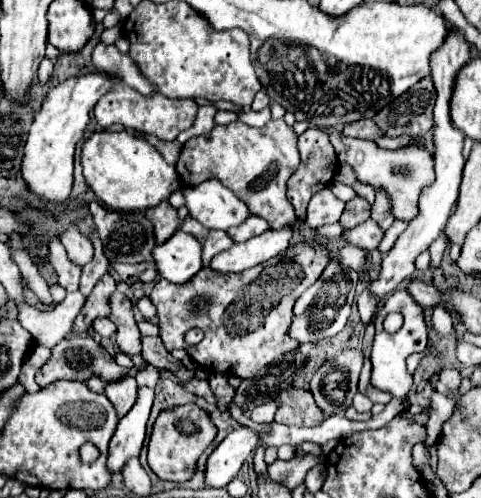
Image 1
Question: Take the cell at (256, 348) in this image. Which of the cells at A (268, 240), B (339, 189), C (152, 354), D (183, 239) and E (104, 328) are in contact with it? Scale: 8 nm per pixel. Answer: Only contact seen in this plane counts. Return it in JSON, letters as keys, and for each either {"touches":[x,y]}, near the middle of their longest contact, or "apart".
{"A":{"touches":[252,266]},"B":"apart","C":{"touches":[164,344]},"D":{"touches":[174,282]},"E":"apart"}

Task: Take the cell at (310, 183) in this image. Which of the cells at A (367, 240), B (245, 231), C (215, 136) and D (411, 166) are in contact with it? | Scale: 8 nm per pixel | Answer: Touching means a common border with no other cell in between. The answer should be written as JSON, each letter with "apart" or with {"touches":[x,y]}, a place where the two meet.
{"A":"apart","B":"apart","C":{"touches":[291,175]},"D":{"touches":[333,147]}}

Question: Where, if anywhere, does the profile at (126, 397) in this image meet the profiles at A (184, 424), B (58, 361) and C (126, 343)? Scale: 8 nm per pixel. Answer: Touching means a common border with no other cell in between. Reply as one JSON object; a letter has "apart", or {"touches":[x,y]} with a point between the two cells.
{"A":"apart","B":{"touches":[119,380]},"C":"apart"}

